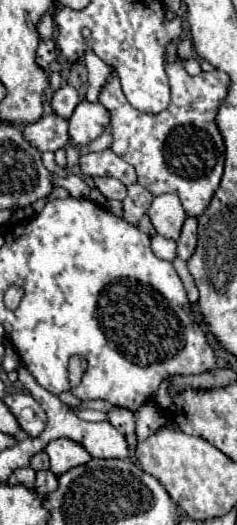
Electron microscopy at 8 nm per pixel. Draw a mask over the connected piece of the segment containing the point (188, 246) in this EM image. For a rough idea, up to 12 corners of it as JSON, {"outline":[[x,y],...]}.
{"outline":[[188,217],[178,239],[178,257],[196,249],[196,219]]}

